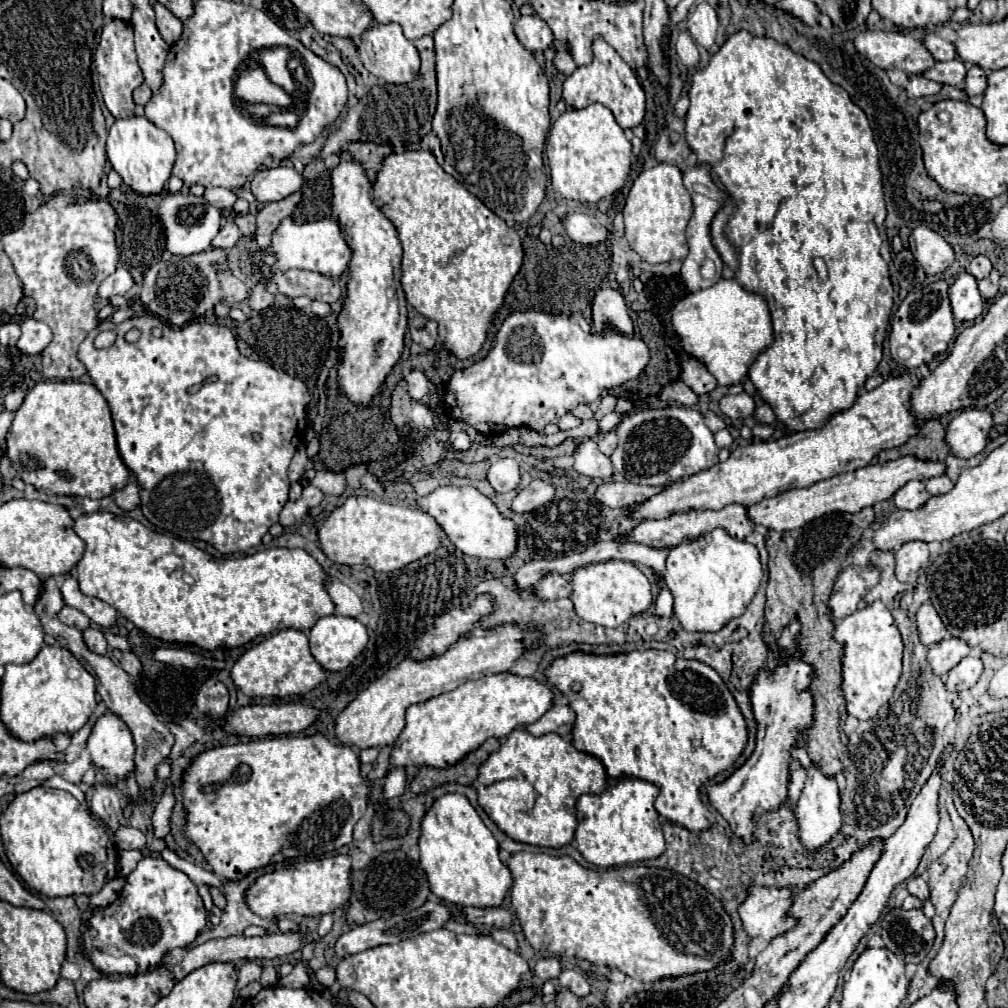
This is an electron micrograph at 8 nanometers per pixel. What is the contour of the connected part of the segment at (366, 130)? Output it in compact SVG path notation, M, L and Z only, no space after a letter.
M420 52L420 72L412 84L394 86L378 84L374 86L354 108L348 110L344 122L326 138L318 158L326 160L332 154L338 154L350 142L374 142L390 144L394 152L406 152L410 146L416 146L428 132L432 132L432 116L436 112L436 74L434 74L434 52Z

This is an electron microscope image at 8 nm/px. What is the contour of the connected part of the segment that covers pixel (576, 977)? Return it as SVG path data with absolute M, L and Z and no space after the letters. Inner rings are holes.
M566 968L566 970L560 974L558 982L560 982L560 986L568 988L568 990L574 992L576 996L588 996L588 994L590 994L590 984L588 984L588 980L586 980L586 978L580 974L580 970L576 970L576 968Z

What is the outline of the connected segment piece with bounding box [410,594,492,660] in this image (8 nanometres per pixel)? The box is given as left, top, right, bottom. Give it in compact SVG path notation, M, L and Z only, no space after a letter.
M486 594L486 596L478 596L470 608L450 610L438 616L434 622L434 630L426 632L422 640L414 644L414 650L410 650L410 656L420 660L426 656L444 652L452 642L456 642L462 634L468 634L474 628L474 624L490 612L492 612L492 598Z

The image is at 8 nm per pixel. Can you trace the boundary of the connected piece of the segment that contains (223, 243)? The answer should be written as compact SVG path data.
M226 224L226 226L218 232L218 236L212 240L212 248L216 248L216 250L234 248L234 244L238 242L240 236L242 236L242 234L240 234L240 230L238 230L236 224Z

